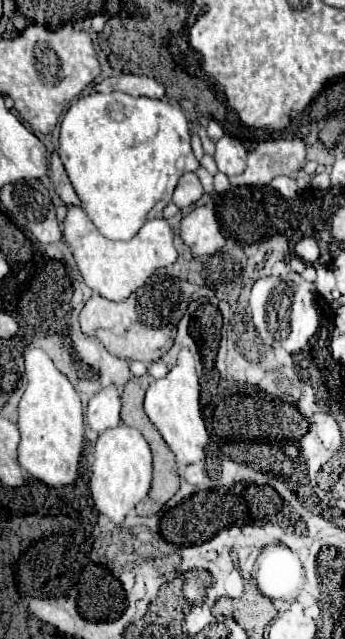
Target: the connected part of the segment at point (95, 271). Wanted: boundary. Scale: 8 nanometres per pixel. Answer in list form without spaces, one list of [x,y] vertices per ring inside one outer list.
[[[70,206],[62,222],[62,234],[72,250],[72,256],[78,264],[84,282],[94,292],[114,302],[126,300],[134,290],[138,290],[152,276],[154,270],[162,266],[170,266],[178,258],[178,252],[172,242],[172,228],[164,218],[148,220],[134,238],[122,242],[122,240],[104,238],[94,228],[92,220],[86,216],[86,212],[80,206]]]

